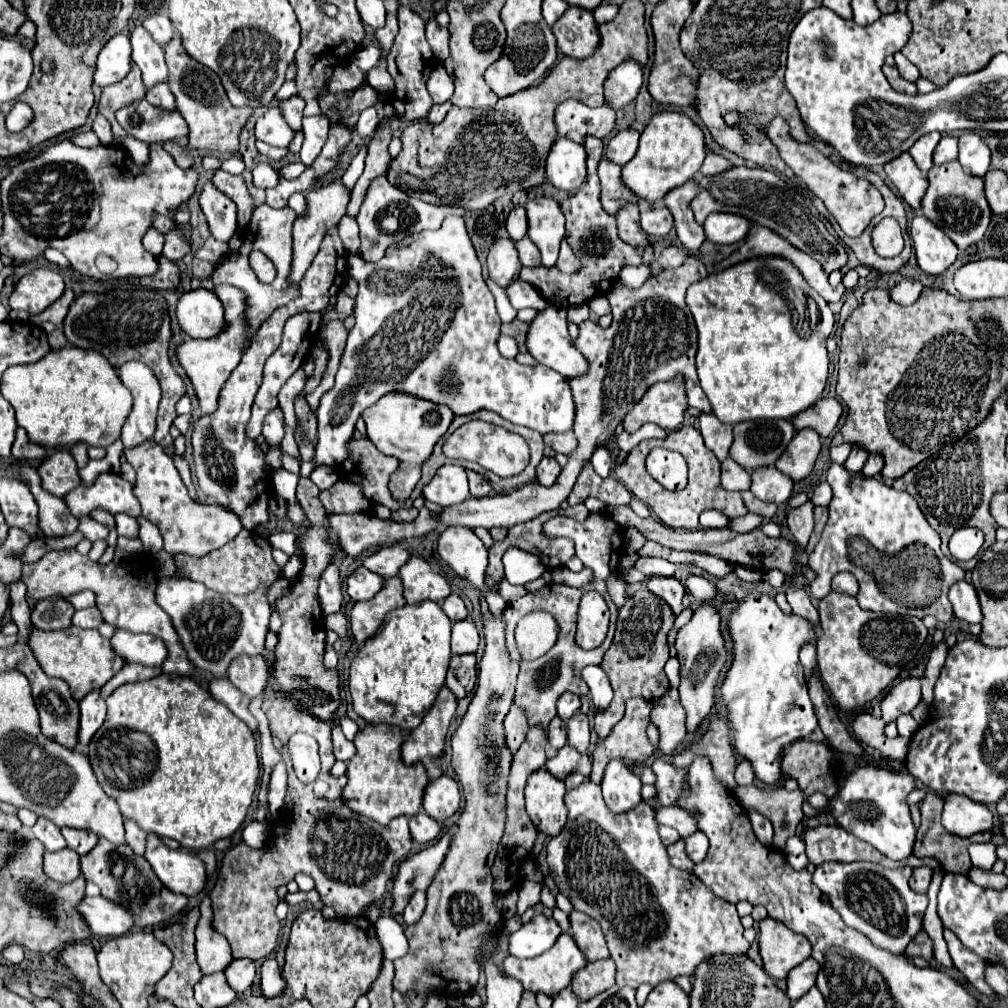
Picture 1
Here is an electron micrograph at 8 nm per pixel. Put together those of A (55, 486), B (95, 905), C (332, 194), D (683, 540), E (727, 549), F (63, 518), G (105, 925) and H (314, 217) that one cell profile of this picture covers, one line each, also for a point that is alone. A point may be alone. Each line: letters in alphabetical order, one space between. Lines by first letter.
A
B G
C H
D E
F

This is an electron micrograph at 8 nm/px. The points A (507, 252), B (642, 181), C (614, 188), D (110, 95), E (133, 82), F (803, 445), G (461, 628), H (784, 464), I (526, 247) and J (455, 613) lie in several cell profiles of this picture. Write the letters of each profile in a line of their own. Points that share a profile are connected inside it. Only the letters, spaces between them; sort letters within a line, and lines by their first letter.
A
B
C
D E
F H
G
I
J

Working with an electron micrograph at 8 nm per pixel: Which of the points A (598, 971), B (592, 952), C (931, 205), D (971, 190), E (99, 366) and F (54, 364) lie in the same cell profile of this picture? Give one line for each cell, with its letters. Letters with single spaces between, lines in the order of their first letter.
A
B
C D
E F

